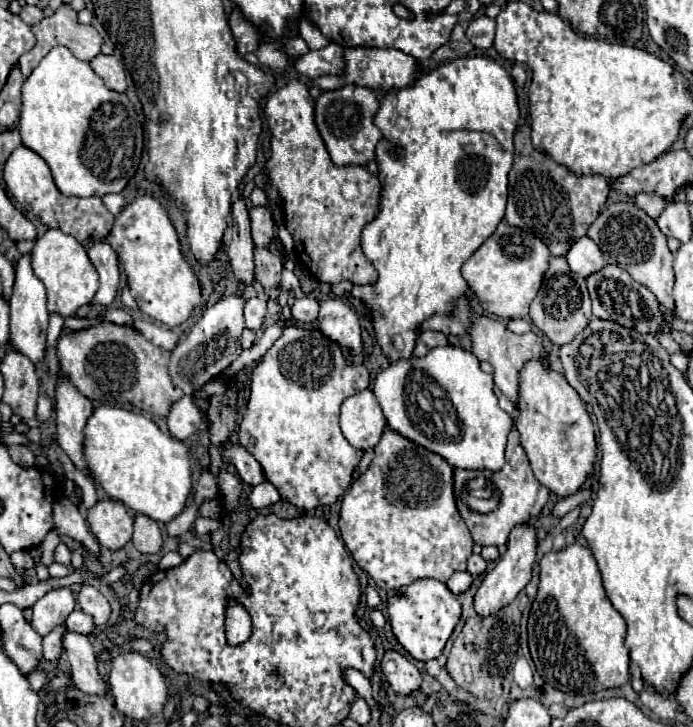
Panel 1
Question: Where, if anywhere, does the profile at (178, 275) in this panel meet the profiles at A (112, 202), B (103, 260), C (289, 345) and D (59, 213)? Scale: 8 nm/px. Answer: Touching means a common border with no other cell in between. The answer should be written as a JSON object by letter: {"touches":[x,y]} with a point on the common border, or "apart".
{"A":{"touches":[121,210]},"B":{"touches":[115,253]},"C":"apart","D":{"touches":[111,228]}}

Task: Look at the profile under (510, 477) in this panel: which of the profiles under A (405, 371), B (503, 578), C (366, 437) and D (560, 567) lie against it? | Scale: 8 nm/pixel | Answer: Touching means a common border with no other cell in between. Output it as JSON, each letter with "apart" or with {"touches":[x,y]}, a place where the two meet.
{"A":{"touches":[504,454]},"B":{"touches":[513,528]},"C":"apart","D":"apart"}

